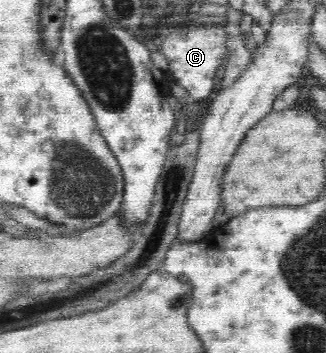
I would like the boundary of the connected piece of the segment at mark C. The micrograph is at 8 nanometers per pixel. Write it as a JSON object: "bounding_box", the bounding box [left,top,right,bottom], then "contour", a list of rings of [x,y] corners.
{"bounding_box":[158,29,227,101],"contour":[[[172,29],[158,40],[162,48],[174,82],[187,90],[187,96],[195,101],[209,99],[215,91],[213,79],[219,71],[219,66],[225,63],[227,53],[227,34],[222,30],[185,31]]]}

